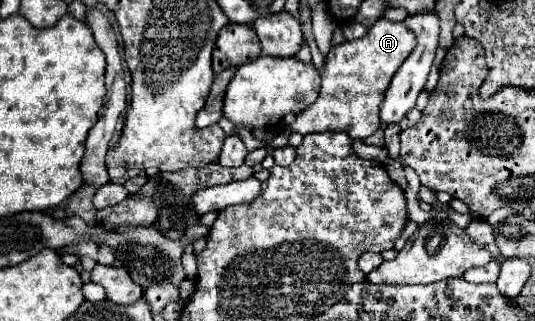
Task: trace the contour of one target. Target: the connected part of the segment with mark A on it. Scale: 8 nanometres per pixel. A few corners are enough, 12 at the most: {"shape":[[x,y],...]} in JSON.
{"shape":[[402,23],[332,47],[300,135],[366,139],[380,101],[416,47]]}

